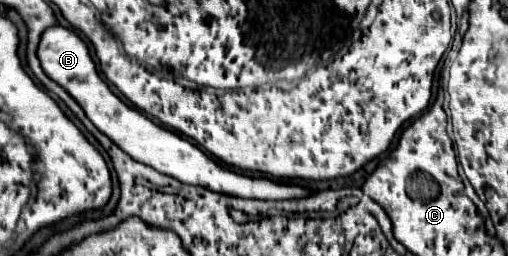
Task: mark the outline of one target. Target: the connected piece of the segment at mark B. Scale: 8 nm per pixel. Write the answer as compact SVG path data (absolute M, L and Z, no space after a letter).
M53 26L41 36L41 44L37 50L37 56L41 60L41 66L45 74L61 84L77 102L83 106L87 118L103 132L107 134L121 150L127 150L131 158L137 162L143 162L145 166L151 166L153 170L159 170L161 174L167 174L171 178L177 178L183 184L189 186L203 186L217 194L237 196L237 198L251 198L251 200L301 200L309 198L313 190L295 186L295 184L283 184L277 180L271 180L267 176L245 176L241 172L223 168L217 164L211 156L207 156L201 148L191 144L189 140L177 136L175 132L151 122L145 114L139 110L127 106L121 102L107 86L105 80L101 80L95 62L89 56L87 44L75 34L73 30L67 30L63 26Z

